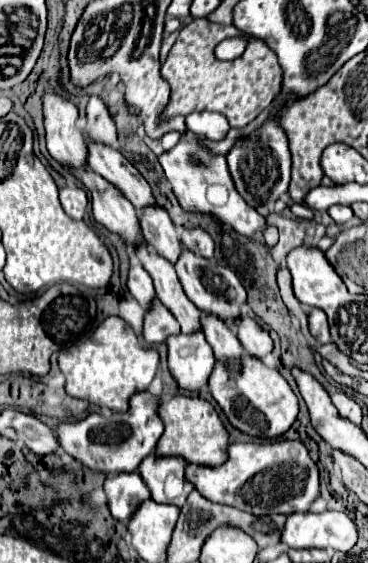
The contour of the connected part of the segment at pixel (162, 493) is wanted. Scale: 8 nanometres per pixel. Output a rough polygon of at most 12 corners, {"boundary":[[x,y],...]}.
{"boundary":[[182,459],[140,463],[152,501],[184,505],[192,483]]}

